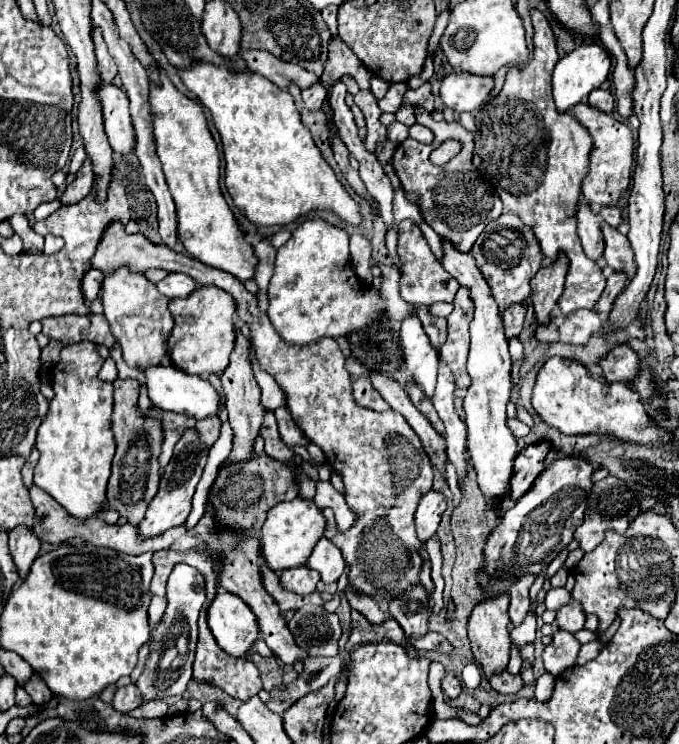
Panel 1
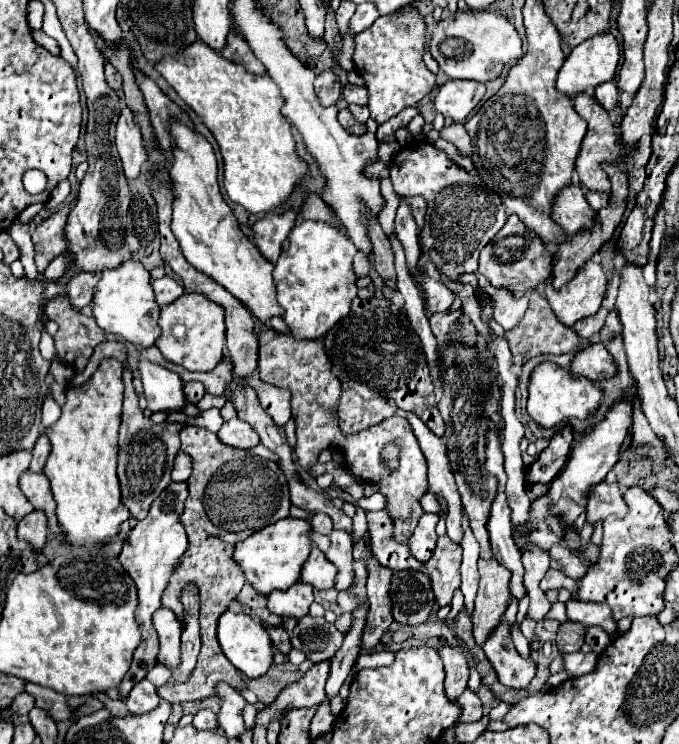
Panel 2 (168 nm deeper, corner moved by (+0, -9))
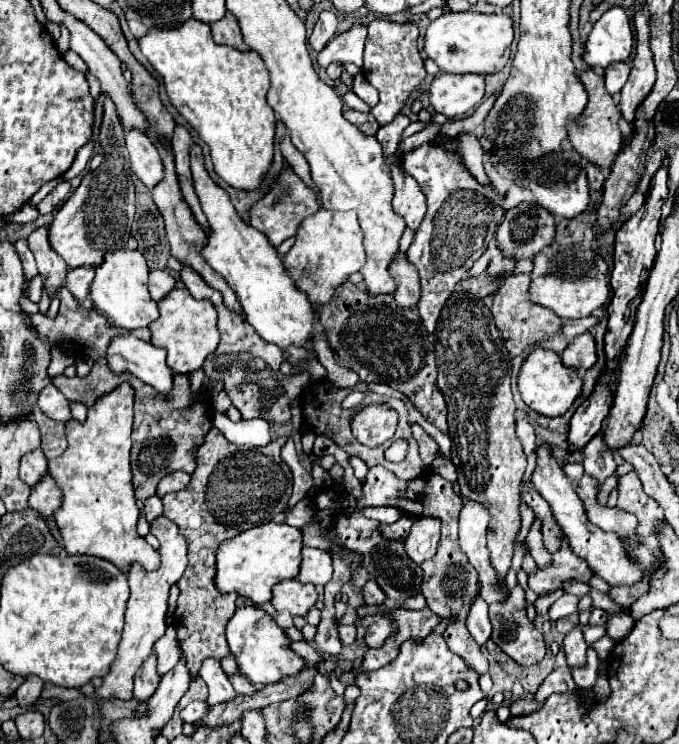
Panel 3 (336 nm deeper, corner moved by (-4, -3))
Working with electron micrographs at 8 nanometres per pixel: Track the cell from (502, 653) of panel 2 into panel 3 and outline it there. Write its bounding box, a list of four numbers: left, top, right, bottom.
[489,584,545,666]

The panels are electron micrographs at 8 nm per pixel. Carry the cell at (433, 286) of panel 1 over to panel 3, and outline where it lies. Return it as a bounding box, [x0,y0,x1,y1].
[391,160,425,230]

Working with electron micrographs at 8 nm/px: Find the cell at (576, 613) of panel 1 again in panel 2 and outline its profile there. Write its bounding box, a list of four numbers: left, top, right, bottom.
[557,622,585,652]

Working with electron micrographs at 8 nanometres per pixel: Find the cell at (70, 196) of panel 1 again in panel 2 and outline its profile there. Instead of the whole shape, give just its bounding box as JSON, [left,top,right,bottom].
[33,200,75,272]

